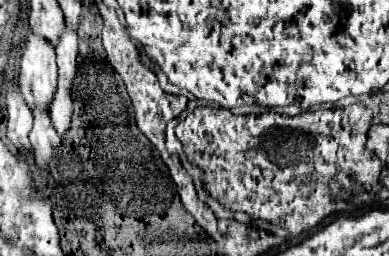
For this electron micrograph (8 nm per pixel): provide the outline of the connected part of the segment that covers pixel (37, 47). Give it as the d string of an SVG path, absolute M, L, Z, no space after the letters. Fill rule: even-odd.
M29 33L19 71L19 89L25 105L49 113L49 103L57 91L57 63L51 43Z

